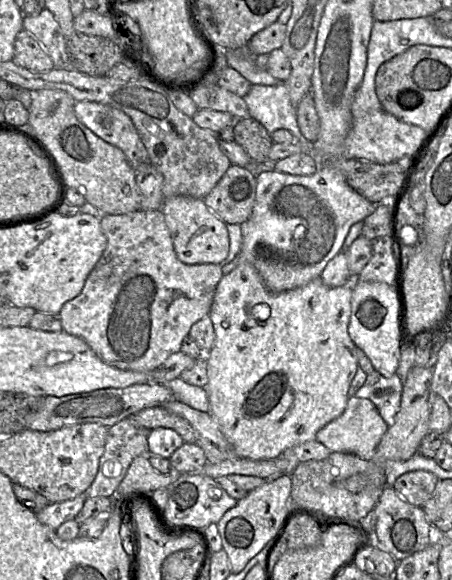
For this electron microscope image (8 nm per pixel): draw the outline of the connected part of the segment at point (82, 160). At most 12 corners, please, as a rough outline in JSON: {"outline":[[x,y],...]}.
{"outline":[[31,91],[30,130],[68,186],[106,215],[140,210],[135,170],[78,120]]}

